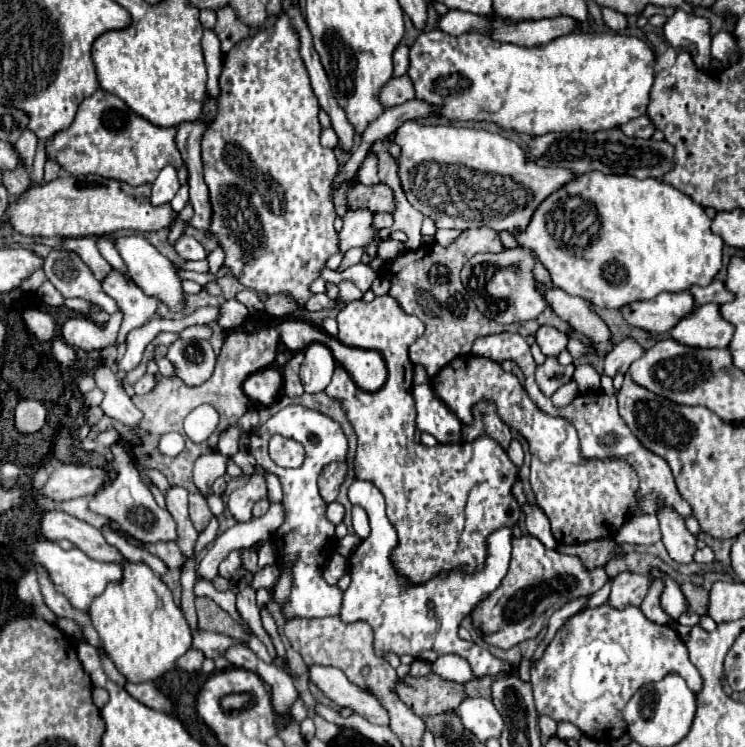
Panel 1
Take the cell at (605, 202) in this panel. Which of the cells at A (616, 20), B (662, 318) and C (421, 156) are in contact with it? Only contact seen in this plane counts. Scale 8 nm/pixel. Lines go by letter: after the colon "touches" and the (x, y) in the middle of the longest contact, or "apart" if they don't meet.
A: apart
B: touches (654, 297)
C: touches (541, 202)

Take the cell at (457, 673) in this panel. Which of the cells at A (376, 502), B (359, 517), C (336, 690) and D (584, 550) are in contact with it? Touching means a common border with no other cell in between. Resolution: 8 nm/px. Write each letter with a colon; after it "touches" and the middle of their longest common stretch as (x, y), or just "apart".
A: touches (461, 657)
B: apart
C: apart
D: apart

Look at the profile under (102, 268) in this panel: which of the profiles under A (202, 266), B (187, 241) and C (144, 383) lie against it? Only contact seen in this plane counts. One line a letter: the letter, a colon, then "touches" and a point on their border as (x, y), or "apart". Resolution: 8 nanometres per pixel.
A: apart
B: apart
C: apart

